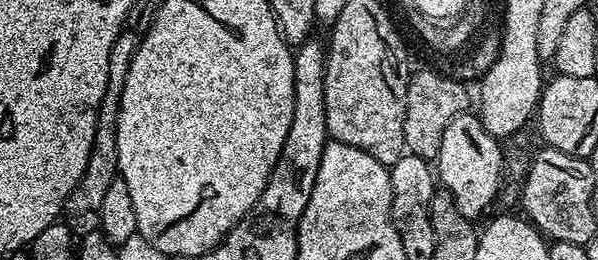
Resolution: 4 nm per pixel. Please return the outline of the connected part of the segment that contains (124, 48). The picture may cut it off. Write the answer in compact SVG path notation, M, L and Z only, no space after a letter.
M126 30L120 32L117 42L113 42L113 50L109 50L109 82L105 90L105 98L99 107L99 117L97 118L97 129L107 128L107 140L97 138L93 142L93 149L90 150L89 162L86 164L85 174L81 182L74 188L73 193L65 200L63 207L63 220L74 237L81 238L91 232L89 224L99 224L99 210L102 199L109 190L110 183L117 178L119 159L117 158L117 142L114 137L117 134L117 118L119 117L119 107L121 106L121 90L125 90L125 74L129 74L129 66L133 62L133 54L137 54L137 46L140 37L135 32Z

